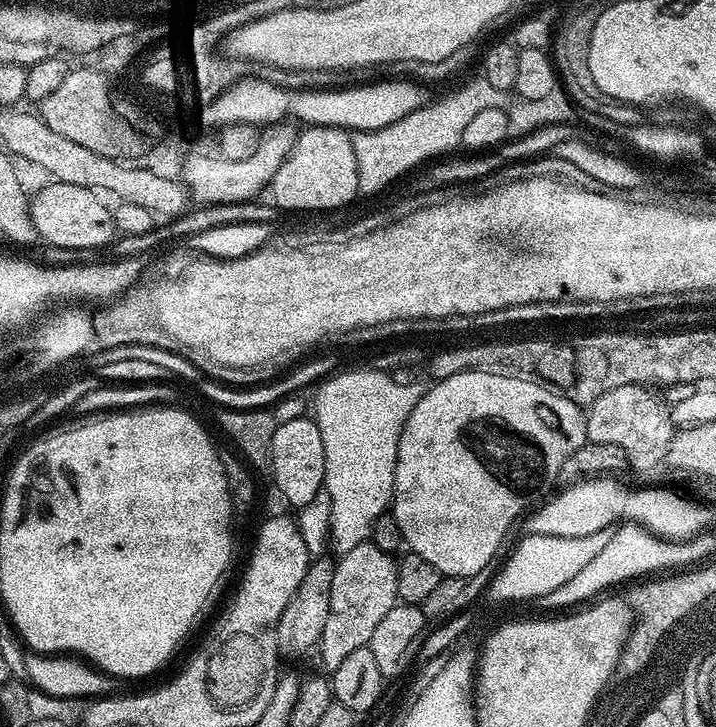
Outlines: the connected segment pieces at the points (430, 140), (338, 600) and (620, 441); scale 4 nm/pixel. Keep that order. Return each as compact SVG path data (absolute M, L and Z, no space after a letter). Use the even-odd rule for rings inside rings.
M476 78L465 88L460 88L441 100L433 99L393 125L374 129L372 132L357 131L352 141L354 154L358 158L358 182L361 193L380 192L387 184L394 183L399 176L407 177L425 162L459 149L462 130L466 130L466 126L474 119L474 114L479 114L487 108L504 108L508 99L509 93L498 91L483 78Z
M365 542L354 550L343 553L332 568L330 586L330 614L326 618L326 630L318 645L320 660L328 670L338 667L353 650L367 648L378 622L398 602L397 561L393 553L384 552L377 544Z
M639 384L615 387L590 404L585 415L587 441L618 446L627 454L629 465L640 472L650 472L665 463L668 444L676 431L671 413L649 392L647 387Z

